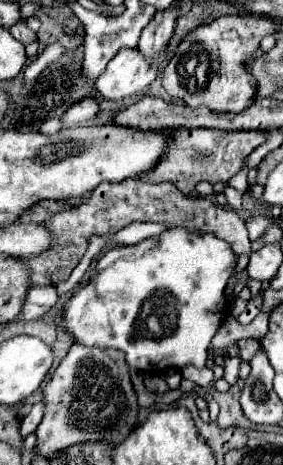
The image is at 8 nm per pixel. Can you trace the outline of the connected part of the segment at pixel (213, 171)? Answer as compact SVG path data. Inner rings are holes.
M167 129L169 143L161 157L157 159L155 167L143 175L139 175L141 181L147 183L163 183L169 181L175 185L183 195L193 195L195 185L199 181L209 181L211 185L217 181L227 183L233 175L237 175L245 163L249 153L259 147L263 141L267 141L267 131L219 131L219 129Z

